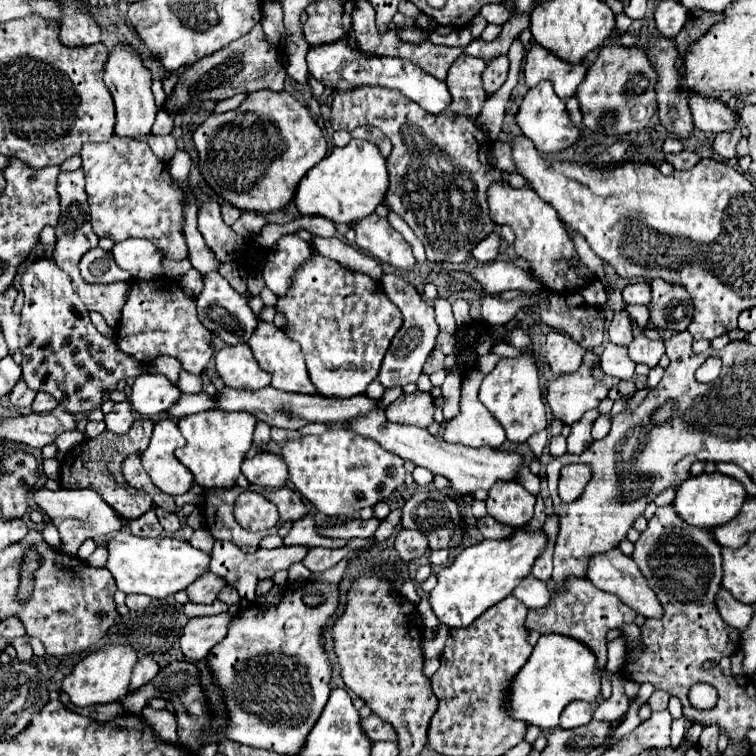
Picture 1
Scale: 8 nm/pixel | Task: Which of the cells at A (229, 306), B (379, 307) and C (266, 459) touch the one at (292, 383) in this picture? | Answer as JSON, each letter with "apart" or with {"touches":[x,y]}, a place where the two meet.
{"A":{"touches":[252,332]},"B":{"touches":[303,358]},"C":"apart"}

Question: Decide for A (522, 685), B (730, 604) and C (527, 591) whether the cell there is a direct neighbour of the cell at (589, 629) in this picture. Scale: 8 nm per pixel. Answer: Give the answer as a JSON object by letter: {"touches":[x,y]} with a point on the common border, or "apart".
{"A":{"touches":[580,641]},"B":"apart","C":{"touches":[543,606]}}

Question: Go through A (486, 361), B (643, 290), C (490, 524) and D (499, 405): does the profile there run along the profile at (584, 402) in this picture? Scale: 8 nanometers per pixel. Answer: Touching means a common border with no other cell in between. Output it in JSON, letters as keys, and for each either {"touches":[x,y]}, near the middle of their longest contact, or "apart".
{"A":"apart","B":"apart","C":"apart","D":{"touches":[545,403]}}

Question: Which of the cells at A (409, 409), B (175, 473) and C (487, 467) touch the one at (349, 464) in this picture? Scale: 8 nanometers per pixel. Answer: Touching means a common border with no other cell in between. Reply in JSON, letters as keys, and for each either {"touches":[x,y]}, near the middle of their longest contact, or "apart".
{"A":"apart","B":"apart","C":{"touches":[377,442]}}

